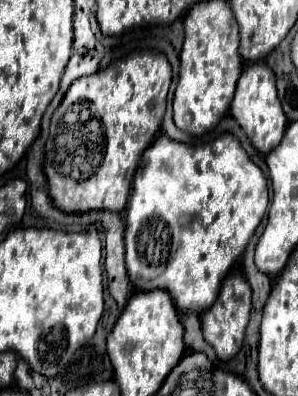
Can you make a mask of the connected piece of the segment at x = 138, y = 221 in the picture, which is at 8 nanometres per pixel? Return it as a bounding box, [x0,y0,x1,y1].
[125,132,269,312]

